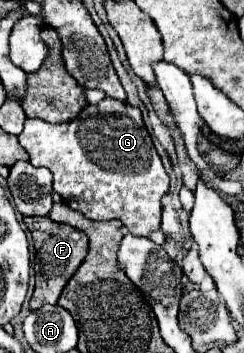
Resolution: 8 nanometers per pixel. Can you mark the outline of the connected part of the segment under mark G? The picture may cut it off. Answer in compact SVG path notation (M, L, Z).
M106 97L96 105L86 105L76 119L62 125L50 125L40 119L26 119L18 141L28 151L32 165L44 165L52 171L54 191L64 199L64 203L68 203L68 207L96 221L120 219L134 235L148 237L152 231L161 228L162 195L168 191L170 179L144 127L140 109L130 107L128 103L116 103L114 99Z

